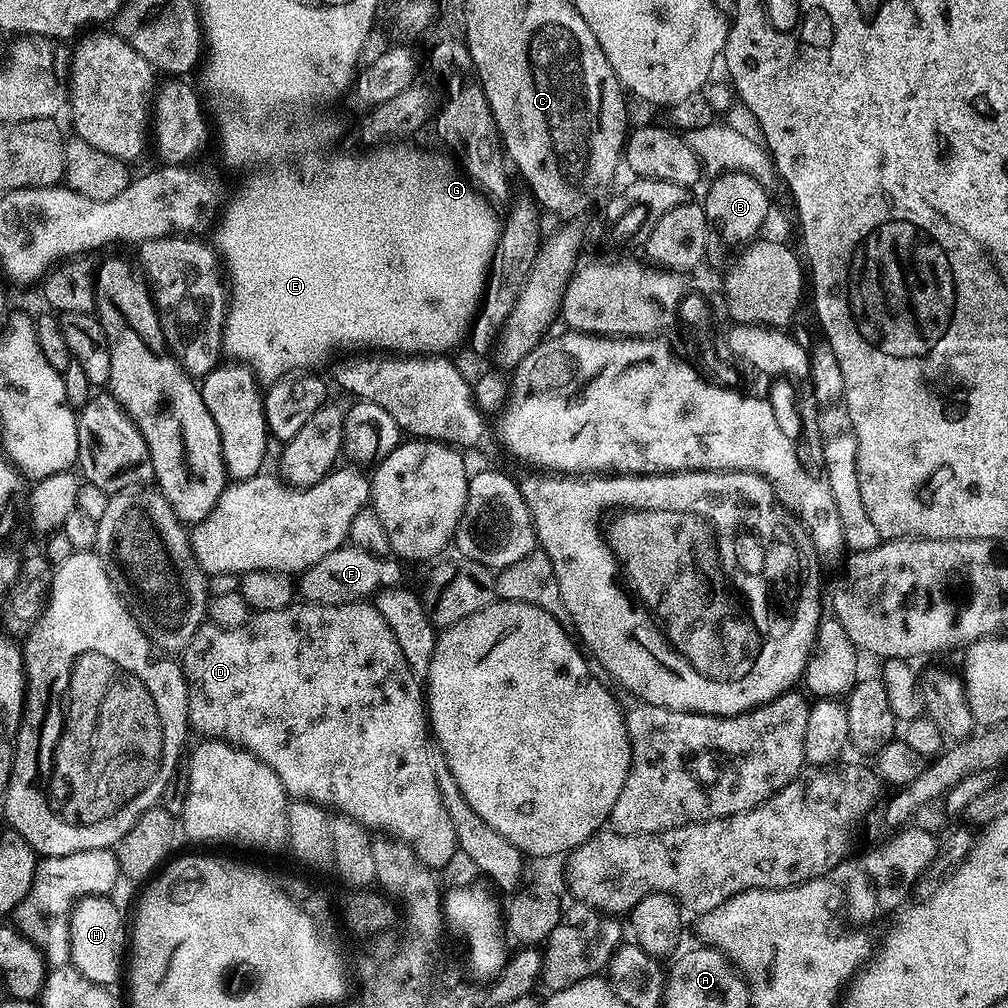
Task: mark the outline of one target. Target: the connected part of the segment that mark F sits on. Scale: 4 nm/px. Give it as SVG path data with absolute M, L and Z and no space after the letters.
M344 544L320 562L303 571L298 578L299 595L311 604L344 605L359 603L382 590L390 590L401 583L401 563L392 556L378 556L351 544Z

